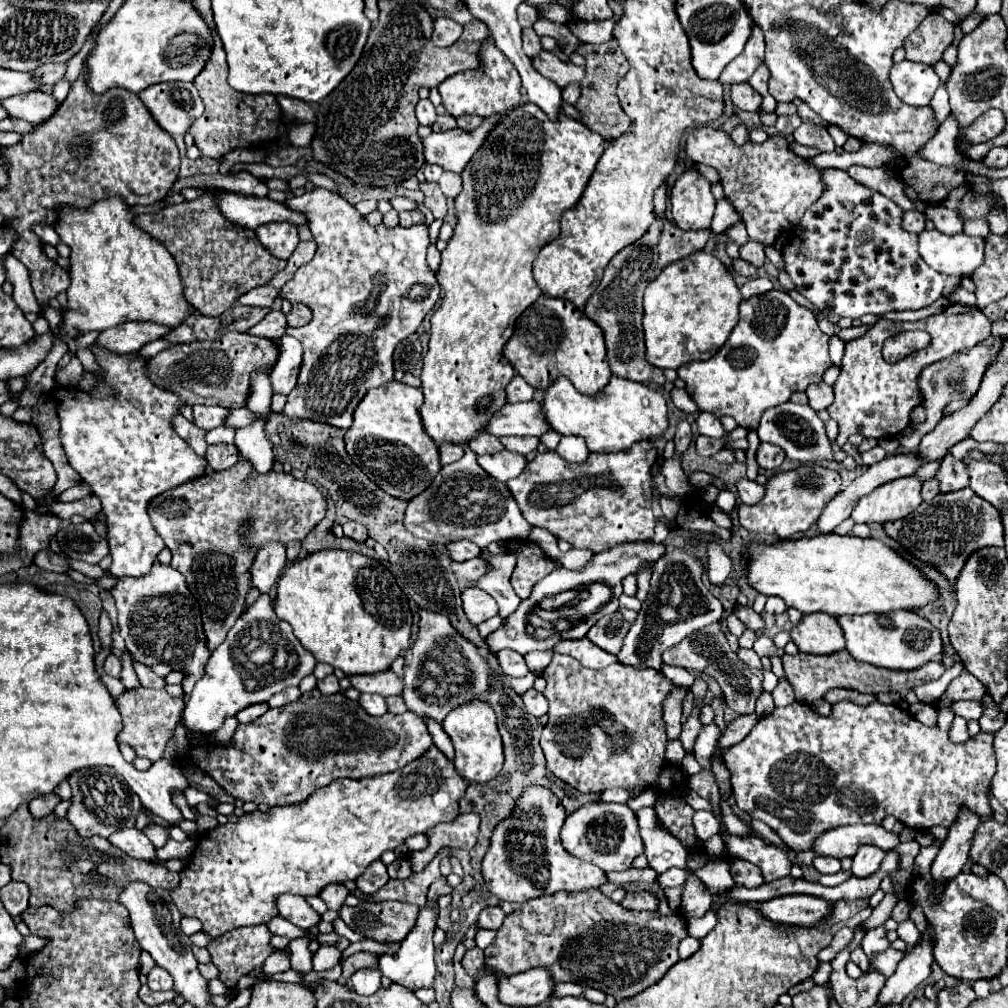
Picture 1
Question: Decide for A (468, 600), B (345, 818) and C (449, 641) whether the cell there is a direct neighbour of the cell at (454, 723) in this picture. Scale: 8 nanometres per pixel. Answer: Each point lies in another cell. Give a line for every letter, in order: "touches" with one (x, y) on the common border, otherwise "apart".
A: apart
B: touches (458, 773)
C: touches (461, 706)

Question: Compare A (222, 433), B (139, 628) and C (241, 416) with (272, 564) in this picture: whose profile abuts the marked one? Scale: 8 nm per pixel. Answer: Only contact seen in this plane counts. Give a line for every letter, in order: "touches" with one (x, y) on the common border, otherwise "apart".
A: apart
B: apart
C: apart

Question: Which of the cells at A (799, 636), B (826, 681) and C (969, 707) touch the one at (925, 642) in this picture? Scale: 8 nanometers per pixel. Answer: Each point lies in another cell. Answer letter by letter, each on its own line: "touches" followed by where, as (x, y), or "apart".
A: touches (842, 631)
B: touches (886, 667)
C: apart

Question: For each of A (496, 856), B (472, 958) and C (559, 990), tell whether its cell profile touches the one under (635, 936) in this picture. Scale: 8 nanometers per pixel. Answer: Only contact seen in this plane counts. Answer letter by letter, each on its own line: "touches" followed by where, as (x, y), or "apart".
A: touches (555, 893)
B: touches (484, 958)
C: touches (571, 982)

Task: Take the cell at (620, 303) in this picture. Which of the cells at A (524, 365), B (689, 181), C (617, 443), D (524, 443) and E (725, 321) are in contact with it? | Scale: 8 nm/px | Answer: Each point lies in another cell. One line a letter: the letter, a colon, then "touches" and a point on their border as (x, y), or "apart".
A: touches (602, 338)
B: touches (691, 230)
C: touches (632, 380)
D: apart
E: touches (642, 307)

